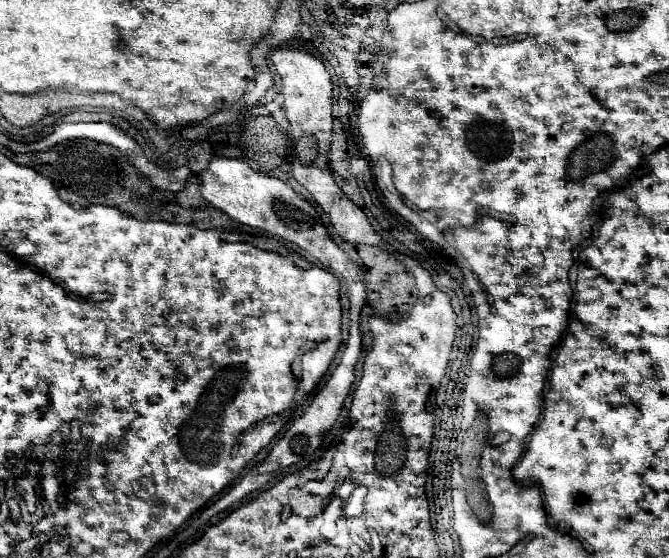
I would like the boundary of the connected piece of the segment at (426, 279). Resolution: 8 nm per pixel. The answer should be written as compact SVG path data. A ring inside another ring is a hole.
M414 265L414 279L416 279L416 289L418 289L418 297L428 297L436 291L434 281L430 277L430 273L426 269L422 269L420 265Z

